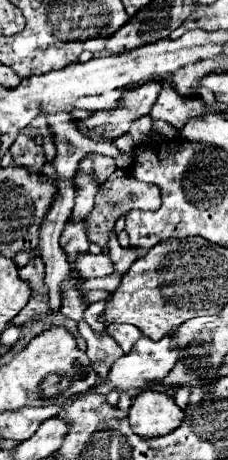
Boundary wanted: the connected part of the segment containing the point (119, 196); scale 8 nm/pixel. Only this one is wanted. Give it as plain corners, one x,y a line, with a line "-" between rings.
138,180
118,182
116,188
100,188
95,196
94,210
86,216
88,240
98,246
106,246
108,234
114,230
116,220
132,208
160,208
158,188

